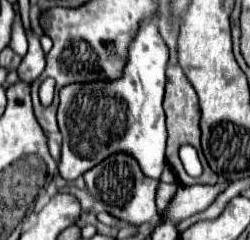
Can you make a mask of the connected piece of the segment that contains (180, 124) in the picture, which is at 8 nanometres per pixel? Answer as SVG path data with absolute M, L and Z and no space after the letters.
M168 66L166 70L166 96L164 96L164 112L166 112L166 128L168 128L168 148L166 154L170 154L168 164L178 172L178 182L182 186L192 186L192 184L214 184L216 178L212 178L208 172L204 172L202 178L190 178L184 168L178 168L178 148L182 144L192 144L200 152L200 106L198 106L198 96L196 90L192 88L190 80L178 66Z

